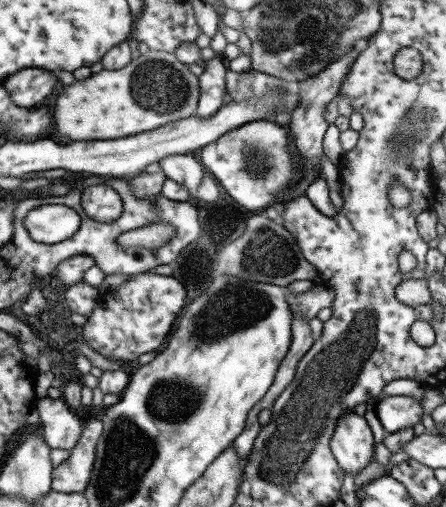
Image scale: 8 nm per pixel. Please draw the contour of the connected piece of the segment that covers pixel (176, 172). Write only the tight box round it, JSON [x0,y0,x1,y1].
[159,154,205,201]

